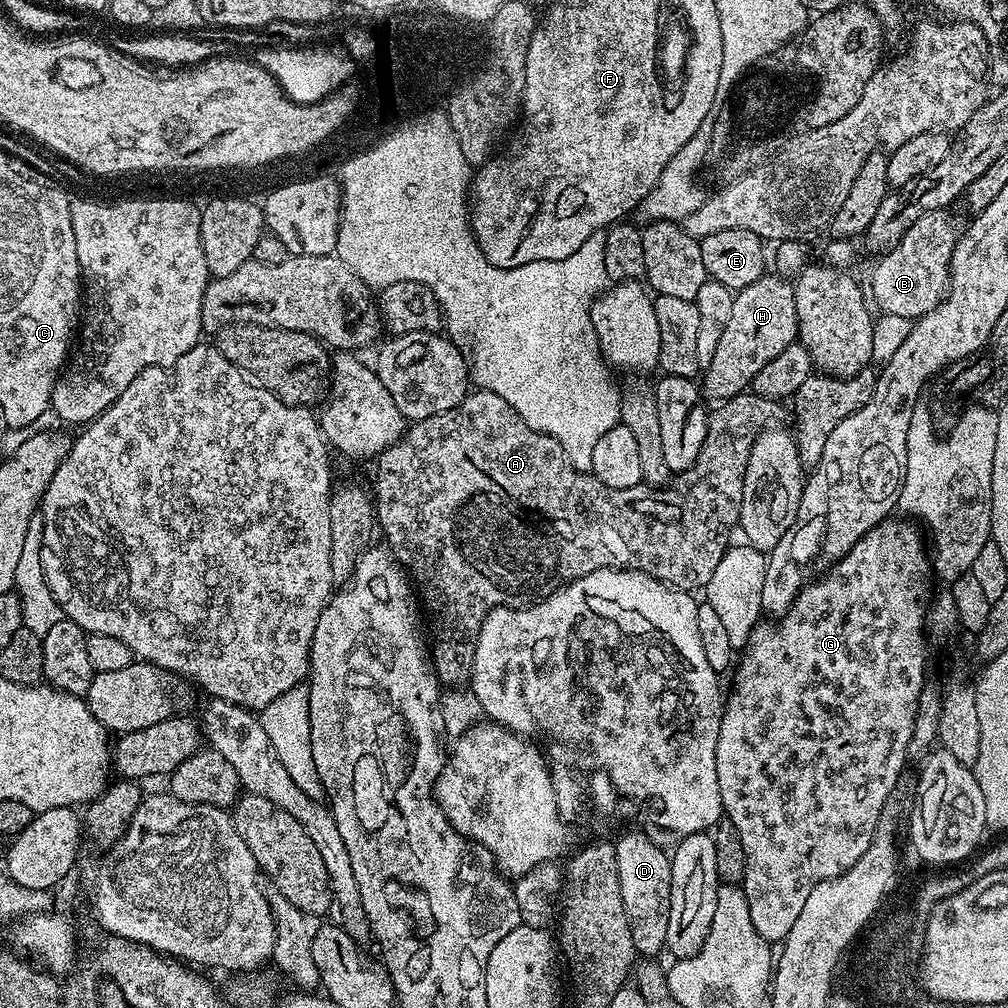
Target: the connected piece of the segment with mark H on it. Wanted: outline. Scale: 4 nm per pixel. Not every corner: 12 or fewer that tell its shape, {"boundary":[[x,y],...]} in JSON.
{"boundary":[[765,274],[734,295],[703,369],[734,398],[798,340],[795,287]]}

